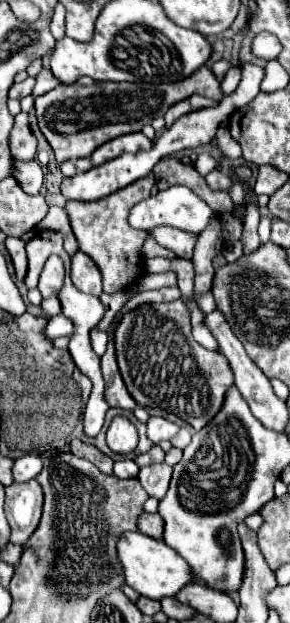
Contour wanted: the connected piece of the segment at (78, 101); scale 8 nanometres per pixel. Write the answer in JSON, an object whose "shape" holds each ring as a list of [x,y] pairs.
{"shape":[[[205,65],[199,67],[187,79],[177,83],[99,83],[99,85],[59,85],[53,91],[35,97],[35,109],[39,119],[39,129],[43,131],[45,139],[49,141],[55,159],[75,161],[81,157],[89,157],[99,145],[127,133],[137,133],[145,123],[151,123],[155,117],[163,115],[167,107],[173,103],[187,99],[189,95],[203,95],[213,101],[223,99],[223,91],[211,69]]]}

